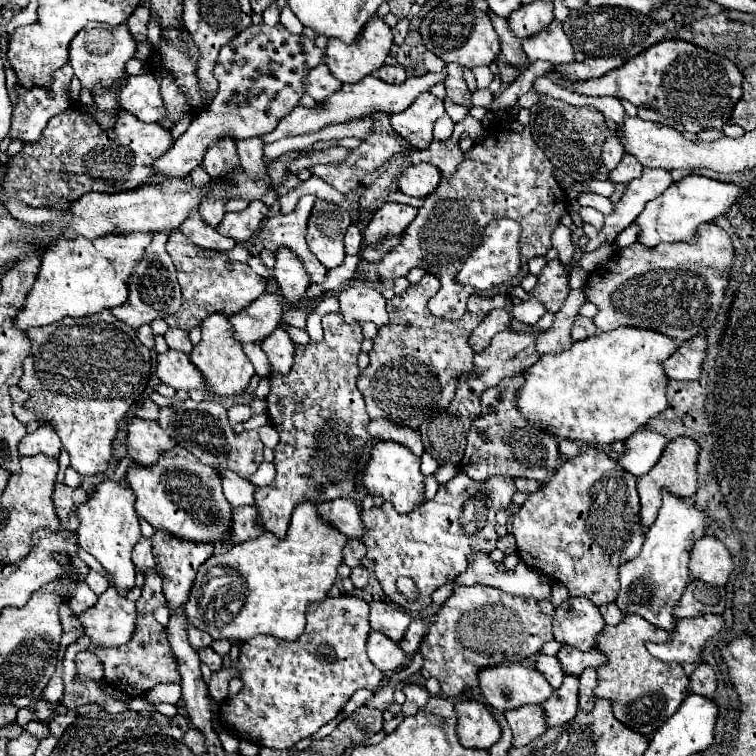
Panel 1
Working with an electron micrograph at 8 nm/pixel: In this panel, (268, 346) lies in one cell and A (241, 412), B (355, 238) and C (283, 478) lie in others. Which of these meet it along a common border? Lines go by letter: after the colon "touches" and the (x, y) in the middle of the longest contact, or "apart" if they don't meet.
A: apart
B: apart
C: touches (292, 363)

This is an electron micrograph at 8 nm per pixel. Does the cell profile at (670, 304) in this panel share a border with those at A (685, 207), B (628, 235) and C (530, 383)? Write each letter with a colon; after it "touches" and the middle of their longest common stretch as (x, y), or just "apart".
A: touches (676, 240)
B: touches (629, 245)
C: touches (642, 328)

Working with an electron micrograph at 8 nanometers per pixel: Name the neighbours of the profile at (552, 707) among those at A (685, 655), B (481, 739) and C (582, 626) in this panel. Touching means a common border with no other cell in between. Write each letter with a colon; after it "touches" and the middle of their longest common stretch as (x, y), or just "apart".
A: apart
B: apart
C: apart

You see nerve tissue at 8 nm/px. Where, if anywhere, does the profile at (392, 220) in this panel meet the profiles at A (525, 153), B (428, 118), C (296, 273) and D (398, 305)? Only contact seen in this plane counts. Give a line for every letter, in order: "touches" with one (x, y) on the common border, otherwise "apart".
A: touches (410, 222)
B: apart
C: apart
D: apart

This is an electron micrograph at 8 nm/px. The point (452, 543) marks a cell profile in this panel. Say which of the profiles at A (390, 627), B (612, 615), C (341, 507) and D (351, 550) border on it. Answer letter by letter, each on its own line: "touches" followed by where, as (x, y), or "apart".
A: touches (397, 605)
B: apart
C: touches (362, 524)
D: touches (365, 551)

